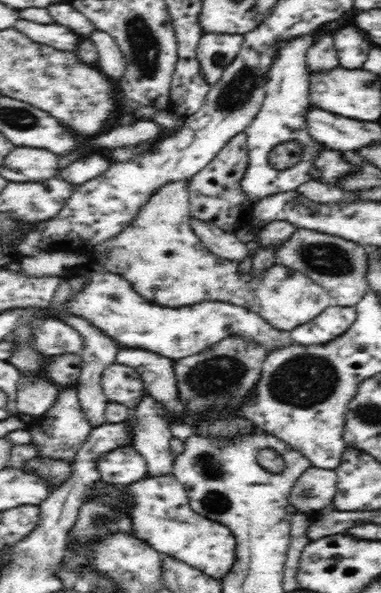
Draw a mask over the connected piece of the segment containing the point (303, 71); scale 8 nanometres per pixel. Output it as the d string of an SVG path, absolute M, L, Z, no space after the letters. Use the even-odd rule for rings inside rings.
M308 35L290 39L278 49L275 62L266 73L268 76L263 85L266 95L262 107L244 131L247 135L248 165L240 180L240 187L252 204L276 193L294 191L298 186L312 180L312 174L308 173L314 167L315 158L325 147L310 136L306 127L306 113L312 104L306 55L311 45L312 37ZM285 141L295 141L303 147L302 160L290 168L278 170L268 162L268 155L276 145Z

